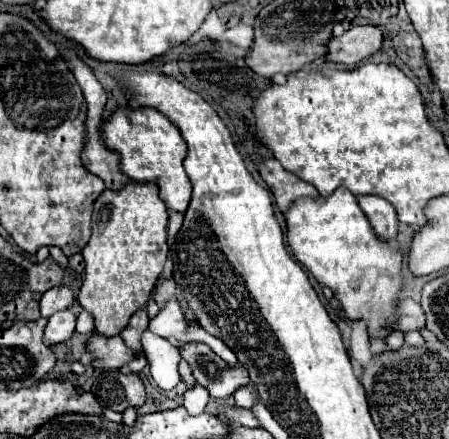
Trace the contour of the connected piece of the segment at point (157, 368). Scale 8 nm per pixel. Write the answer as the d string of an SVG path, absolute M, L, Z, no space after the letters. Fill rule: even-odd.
M148 329L142 333L142 345L152 379L156 381L156 385L160 389L174 389L176 383L180 381L178 347L174 347L170 341L154 335Z

